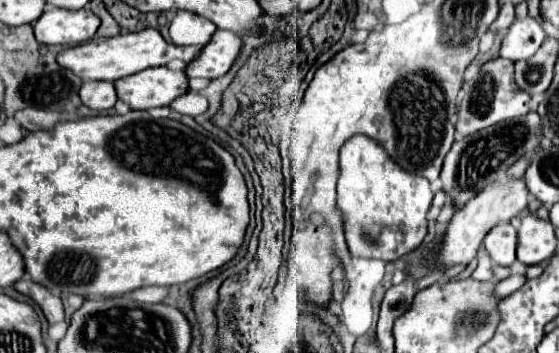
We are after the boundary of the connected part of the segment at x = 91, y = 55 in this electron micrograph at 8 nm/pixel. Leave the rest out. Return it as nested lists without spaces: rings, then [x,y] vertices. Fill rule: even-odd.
[[[147,28],[143,32],[129,32],[125,36],[119,34],[119,36],[113,36],[113,38],[105,38],[105,40],[89,40],[81,46],[67,48],[65,52],[61,52],[57,56],[57,62],[63,68],[73,70],[83,80],[115,82],[119,78],[137,74],[137,72],[141,72],[145,68],[151,68],[151,66],[165,66],[175,58],[183,60],[183,62],[191,62],[199,52],[201,52],[201,46],[175,46],[175,44],[169,44],[161,36],[159,30]]]

